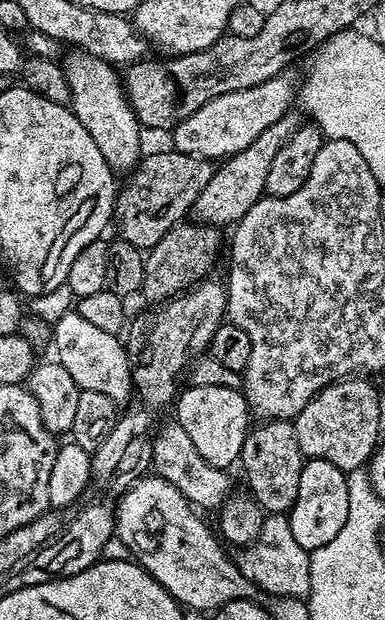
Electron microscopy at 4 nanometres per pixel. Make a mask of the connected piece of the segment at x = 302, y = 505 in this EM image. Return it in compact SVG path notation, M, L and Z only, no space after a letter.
M307 459L303 462L301 471L301 484L297 487L297 503L293 503L289 520L293 527L293 535L301 547L308 551L317 547L325 547L345 527L345 519L349 519L349 487L347 486L347 473L325 459Z

